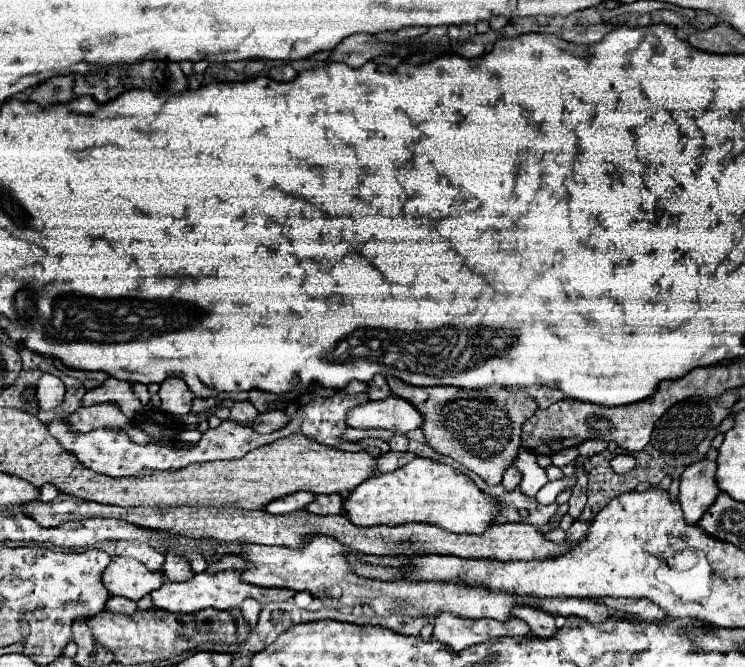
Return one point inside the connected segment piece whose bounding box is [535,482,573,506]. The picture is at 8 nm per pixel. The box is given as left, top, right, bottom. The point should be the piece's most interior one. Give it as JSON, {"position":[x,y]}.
{"position":[547,494]}

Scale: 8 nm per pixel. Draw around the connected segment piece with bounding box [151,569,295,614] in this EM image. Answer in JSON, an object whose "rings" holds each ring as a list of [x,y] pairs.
{"rings":[[[228,569],[223,572],[215,572],[215,574],[195,574],[193,578],[185,580],[185,582],[163,582],[163,586],[159,590],[155,590],[151,594],[153,598],[153,610],[163,610],[163,612],[171,612],[171,614],[193,614],[205,608],[215,608],[215,610],[239,610],[241,602],[245,598],[255,598],[261,604],[267,602],[281,602],[281,600],[289,600],[295,596],[293,590],[279,590],[279,588],[259,588],[259,586],[251,586],[247,582],[241,580],[242,570]]]}

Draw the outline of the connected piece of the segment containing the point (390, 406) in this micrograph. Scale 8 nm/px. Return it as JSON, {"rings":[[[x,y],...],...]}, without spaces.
{"rings":[[[387,396],[385,400],[367,402],[355,406],[347,412],[347,426],[359,430],[391,430],[395,434],[405,434],[423,424],[423,416],[403,398]]]}

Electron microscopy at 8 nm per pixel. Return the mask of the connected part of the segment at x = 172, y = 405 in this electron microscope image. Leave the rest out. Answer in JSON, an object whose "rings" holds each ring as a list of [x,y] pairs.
{"rings":[[[165,380],[161,384],[159,398],[161,398],[161,410],[165,414],[179,416],[179,414],[189,414],[195,396],[183,380]]]}

